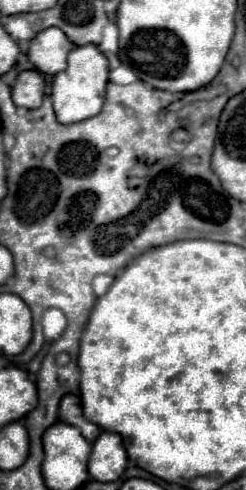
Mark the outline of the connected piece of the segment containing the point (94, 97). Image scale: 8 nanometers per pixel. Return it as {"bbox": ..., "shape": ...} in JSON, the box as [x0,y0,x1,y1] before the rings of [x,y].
{"bbox":[51,44,109,124],"shape":[[[95,44],[73,48],[67,58],[67,68],[53,76],[51,100],[53,100],[55,118],[61,124],[75,124],[99,114],[105,102],[105,88],[109,82],[107,76],[109,76],[109,62]]]}

